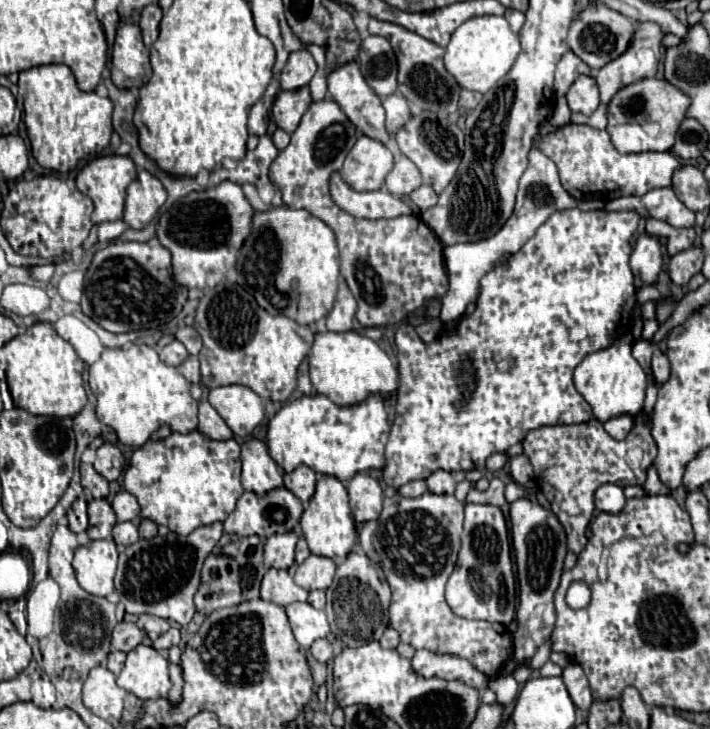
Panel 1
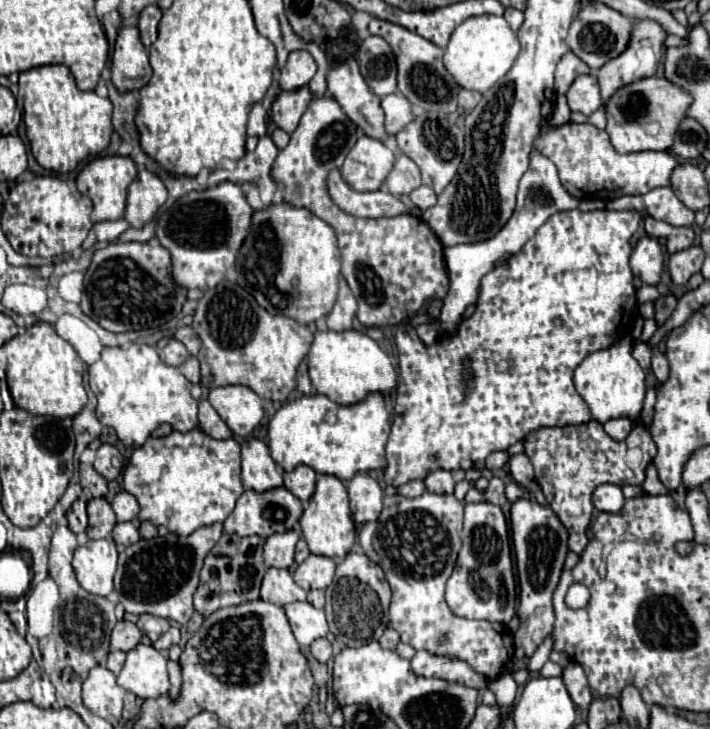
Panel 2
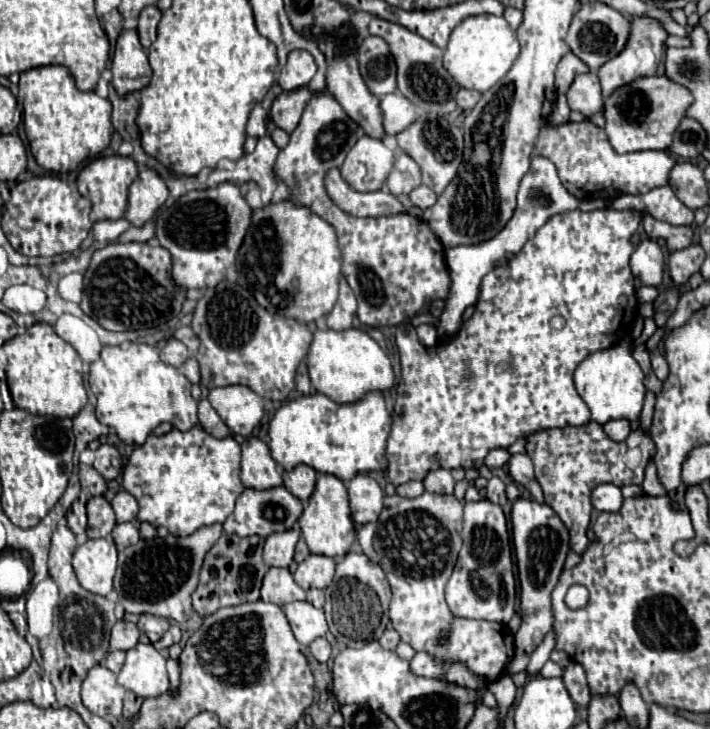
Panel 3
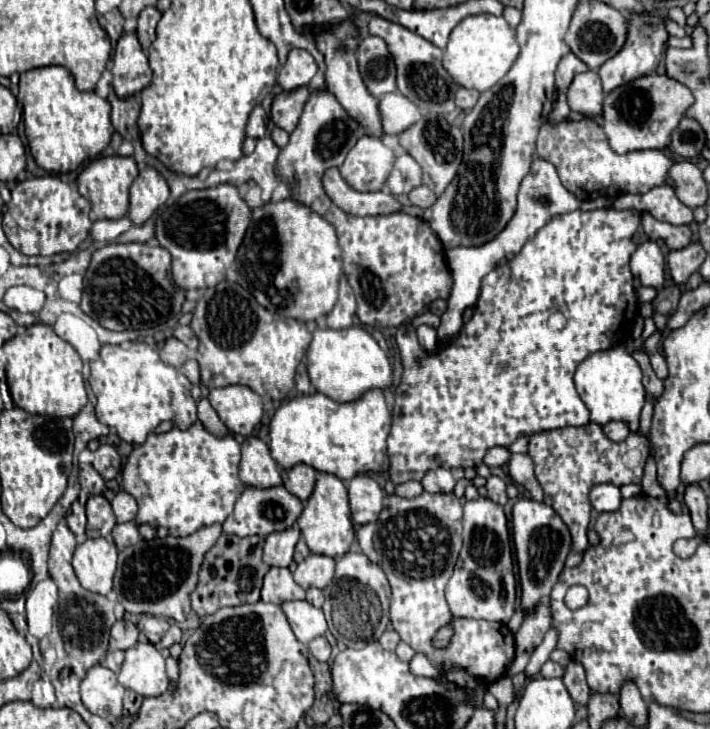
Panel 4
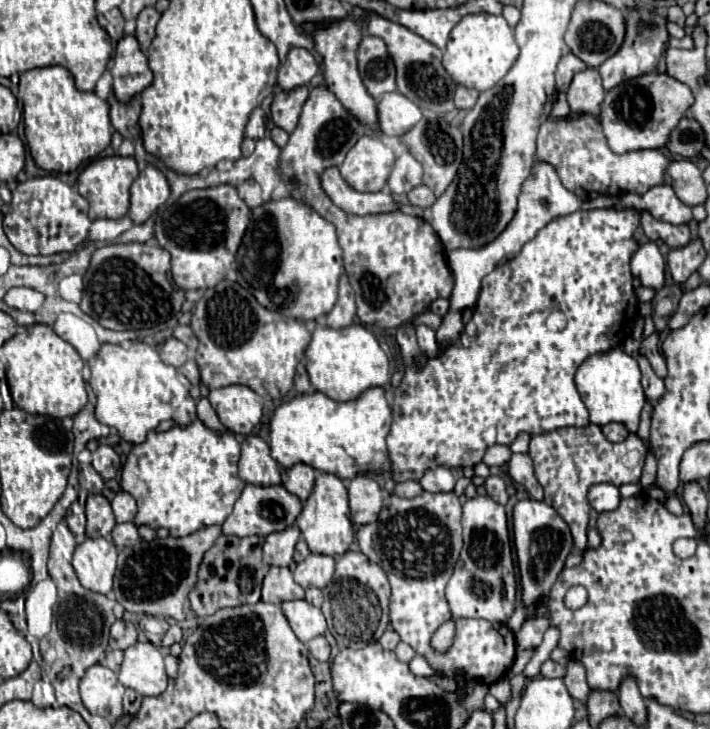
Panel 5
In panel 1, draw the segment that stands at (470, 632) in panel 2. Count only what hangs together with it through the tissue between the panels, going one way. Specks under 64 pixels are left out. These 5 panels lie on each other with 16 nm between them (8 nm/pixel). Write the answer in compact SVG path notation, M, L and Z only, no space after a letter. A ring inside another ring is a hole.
M426 492L418 498L404 498L394 494L384 500L384 510L376 520L376 530L362 528L360 544L386 572L386 580L392 588L390 624L398 630L402 642L408 642L412 648L464 656L472 660L480 672L494 678L508 662L508 650L512 656L512 632L484 620L470 622L460 618L444 600L444 586L460 550L462 518L464 504L454 496Z

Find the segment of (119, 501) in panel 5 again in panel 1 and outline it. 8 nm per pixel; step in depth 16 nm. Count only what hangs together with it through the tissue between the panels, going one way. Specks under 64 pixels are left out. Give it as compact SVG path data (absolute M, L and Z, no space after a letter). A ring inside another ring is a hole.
M120 490L114 500L112 500L112 508L118 516L118 522L126 522L126 520L138 520L140 518L140 504L136 500L136 496L128 494L126 490Z

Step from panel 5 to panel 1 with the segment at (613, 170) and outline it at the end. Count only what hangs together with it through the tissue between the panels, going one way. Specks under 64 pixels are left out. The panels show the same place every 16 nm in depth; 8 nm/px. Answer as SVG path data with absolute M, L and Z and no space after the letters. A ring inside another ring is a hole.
M566 124L548 134L540 148L552 158L560 170L560 182L576 200L614 200L628 194L646 194L652 188L672 186L672 176L682 168L680 160L672 152L642 152L620 154L606 130L594 130L580 124Z

